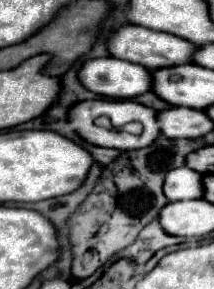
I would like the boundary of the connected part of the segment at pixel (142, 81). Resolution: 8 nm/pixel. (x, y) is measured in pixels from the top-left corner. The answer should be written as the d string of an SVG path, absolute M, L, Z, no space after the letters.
M115 57L87 59L77 75L85 89L111 99L133 99L151 89L151 73L145 67Z

